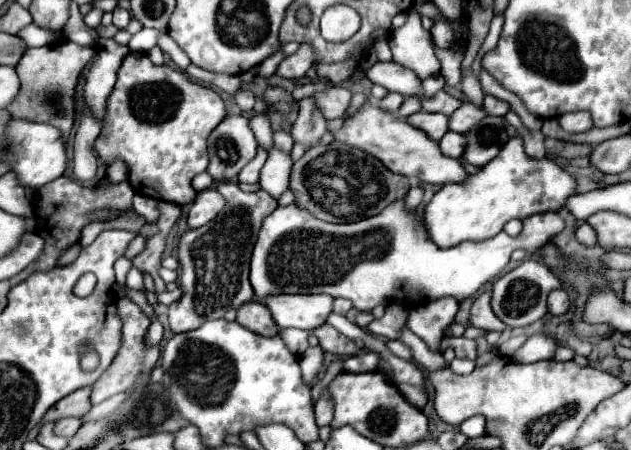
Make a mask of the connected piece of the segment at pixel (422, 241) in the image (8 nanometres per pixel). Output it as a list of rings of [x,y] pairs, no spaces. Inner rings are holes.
[[[403,201],[391,203],[391,207],[385,207],[379,215],[347,225],[315,219],[309,211],[293,203],[277,207],[263,219],[251,257],[251,285],[259,299],[271,293],[327,293],[353,301],[357,311],[371,311],[375,305],[389,303],[412,309],[406,304],[424,305],[445,295],[463,301],[495,279],[507,267],[515,249],[537,253],[547,239],[553,239],[561,229],[563,219],[549,211],[523,219],[523,229],[517,237],[501,231],[479,243],[467,241],[441,249],[431,243],[423,223],[417,223],[415,213],[407,211]],[[323,241],[325,245],[317,249]]]

